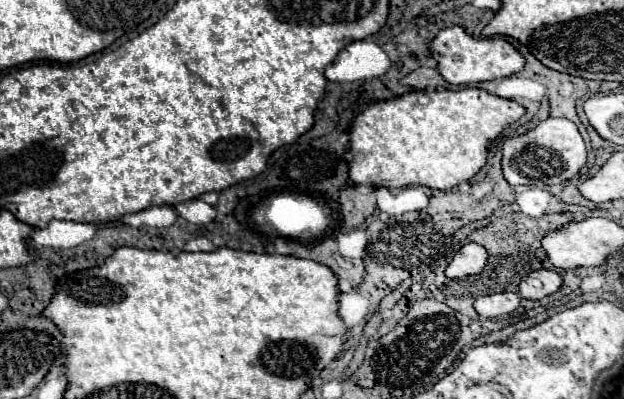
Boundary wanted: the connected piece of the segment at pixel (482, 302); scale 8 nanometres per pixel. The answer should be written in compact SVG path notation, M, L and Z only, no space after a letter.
M495 293L487 297L479 297L475 301L475 311L481 317L499 317L505 313L511 313L519 307L519 295L515 293Z

